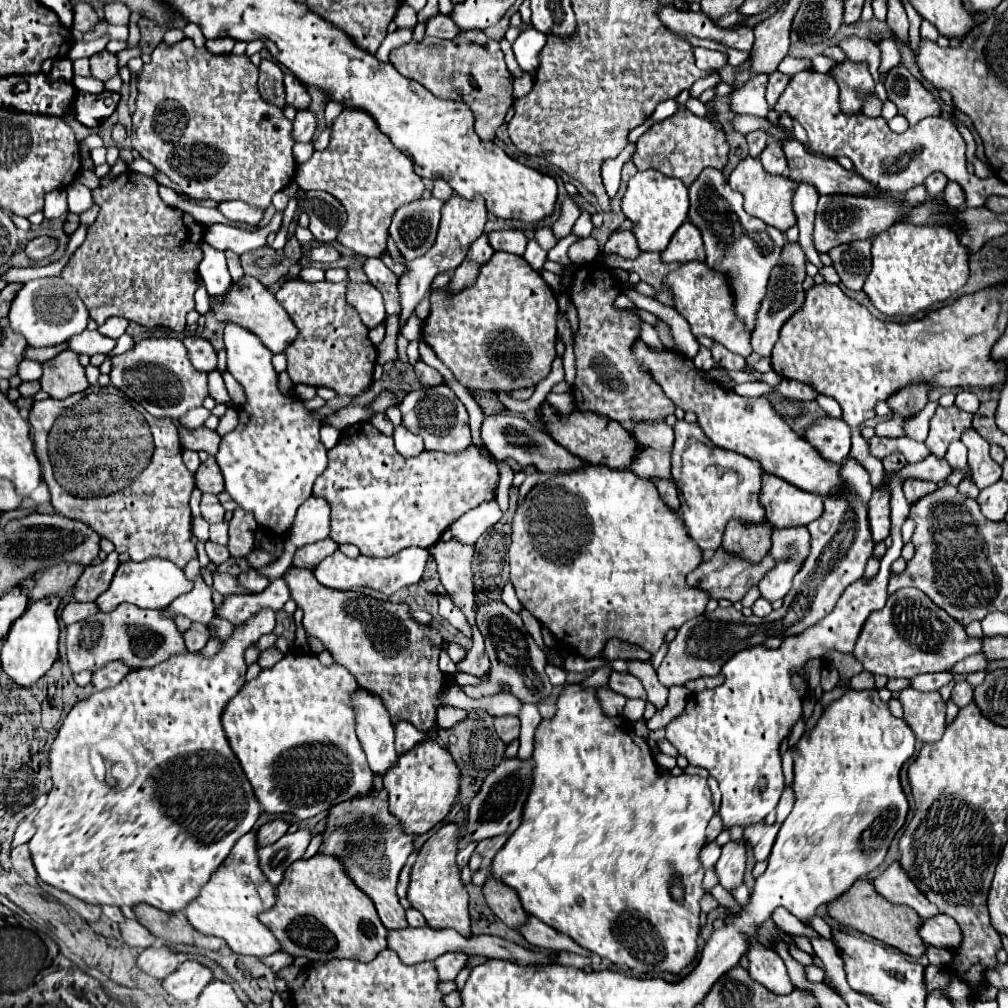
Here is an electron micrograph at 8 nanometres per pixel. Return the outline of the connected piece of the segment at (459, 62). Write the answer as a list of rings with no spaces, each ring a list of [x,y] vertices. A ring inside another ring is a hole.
[[[460,32],[454,40],[424,38],[422,42],[408,42],[390,52],[390,64],[406,78],[416,80],[436,98],[464,100],[476,118],[476,134],[480,140],[494,140],[498,126],[504,122],[512,106],[512,74],[506,70],[500,44],[484,32]]]

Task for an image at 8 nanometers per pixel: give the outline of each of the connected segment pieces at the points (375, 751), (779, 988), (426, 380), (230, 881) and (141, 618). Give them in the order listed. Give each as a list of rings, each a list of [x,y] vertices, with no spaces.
[[[358,690],[352,696],[356,708],[356,734],[368,756],[368,764],[374,776],[388,772],[398,758],[394,750],[394,726],[382,700],[368,690]]]
[[[756,940],[748,950],[748,960],[750,960],[750,968],[748,968],[750,976],[770,992],[790,994],[794,990],[782,958],[774,950],[760,946],[760,942]]]
[[[418,362],[418,364],[414,366],[414,372],[416,372],[416,376],[418,376],[420,384],[422,384],[422,386],[426,386],[426,388],[432,388],[432,386],[438,386],[438,384],[442,384],[442,382],[444,382],[442,374],[438,374],[438,370],[430,368],[430,366],[428,366],[428,364],[424,364],[424,362]]]
[[[254,830],[244,834],[236,842],[224,864],[200,890],[200,896],[188,904],[186,918],[198,932],[224,938],[236,954],[250,954],[256,958],[264,958],[280,952],[280,942],[276,942],[272,930],[268,930],[268,926],[264,926],[258,920],[260,912],[270,910],[276,904],[276,886],[264,878],[258,854],[254,852],[254,844],[256,844]]]
[[[120,604],[114,612],[98,612],[92,618],[70,624],[66,634],[68,664],[72,672],[96,672],[114,660],[128,664],[132,670],[152,668],[168,660],[172,654],[186,650],[182,634],[170,618],[166,618],[160,610],[142,610],[132,604]]]

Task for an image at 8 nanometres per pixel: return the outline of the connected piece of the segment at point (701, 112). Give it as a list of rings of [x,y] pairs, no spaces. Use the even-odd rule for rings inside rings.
[[[690,98],[690,100],[686,102],[686,108],[688,108],[692,114],[698,114],[698,116],[704,116],[704,118],[710,116],[710,114],[708,114],[708,106],[706,106],[704,102],[700,102],[698,98]]]

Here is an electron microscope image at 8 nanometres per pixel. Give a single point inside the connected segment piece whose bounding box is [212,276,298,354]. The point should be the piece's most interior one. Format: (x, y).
(249, 304)

